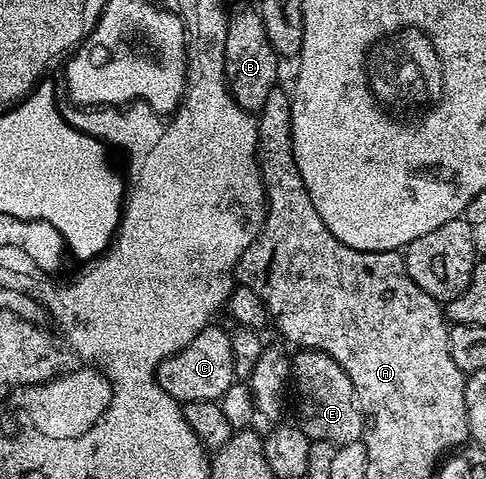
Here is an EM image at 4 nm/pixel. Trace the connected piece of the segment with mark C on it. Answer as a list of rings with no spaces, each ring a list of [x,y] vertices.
[[[217,323],[206,325],[184,350],[161,360],[156,369],[158,385],[168,393],[173,400],[182,404],[188,402],[204,402],[205,400],[221,401],[224,390],[236,383],[234,367],[232,366],[231,333],[217,328]]]

